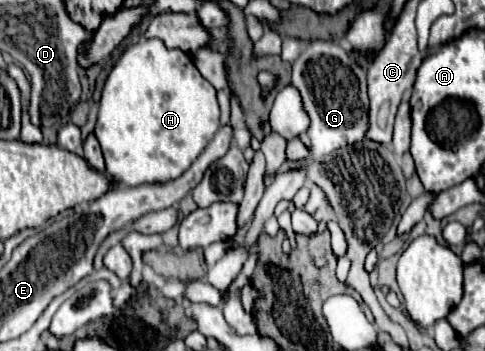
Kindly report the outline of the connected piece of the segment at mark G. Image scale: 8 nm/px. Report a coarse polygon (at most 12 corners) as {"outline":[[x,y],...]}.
{"outline":[[315,40],[291,84],[311,116],[313,158],[367,138],[367,74]]}

